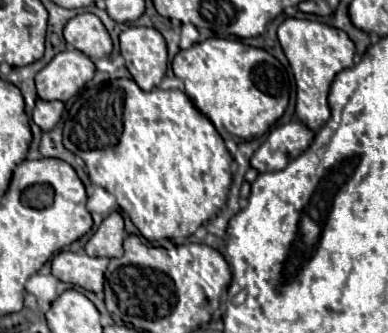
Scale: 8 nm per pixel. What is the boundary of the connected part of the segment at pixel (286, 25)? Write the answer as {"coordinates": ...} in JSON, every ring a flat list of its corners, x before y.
{"coordinates":[[286,19,278,27,278,39,284,55,290,61,290,69,296,81,296,117,310,131,318,131,330,119,328,91,334,77,354,65,354,43,340,29,328,27,318,21,308,19]]}

